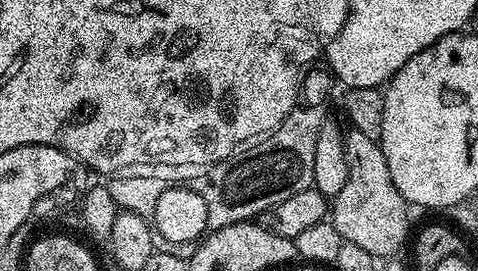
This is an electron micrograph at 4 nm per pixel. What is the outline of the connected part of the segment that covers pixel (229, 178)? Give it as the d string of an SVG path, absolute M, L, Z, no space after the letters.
M310 66L301 80L301 98L297 106L287 113L285 120L275 130L224 163L213 164L207 173L195 173L195 187L201 187L207 197L207 205L201 209L203 217L209 219L209 232L261 217L257 215L264 216L287 201L291 193L299 193L313 186L315 145L322 125L327 122L325 98L333 83L335 79L328 66Z

